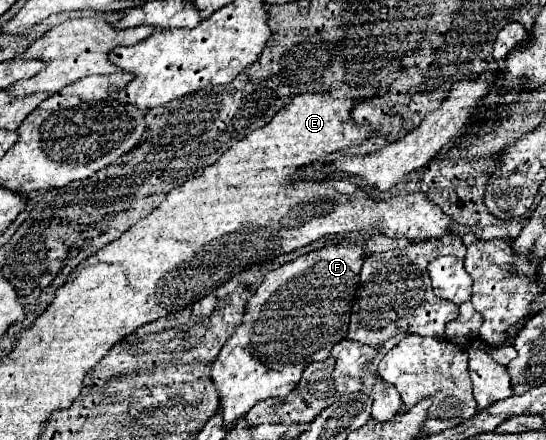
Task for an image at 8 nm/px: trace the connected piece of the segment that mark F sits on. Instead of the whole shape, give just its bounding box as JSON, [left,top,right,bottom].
[212,246,364,424]

